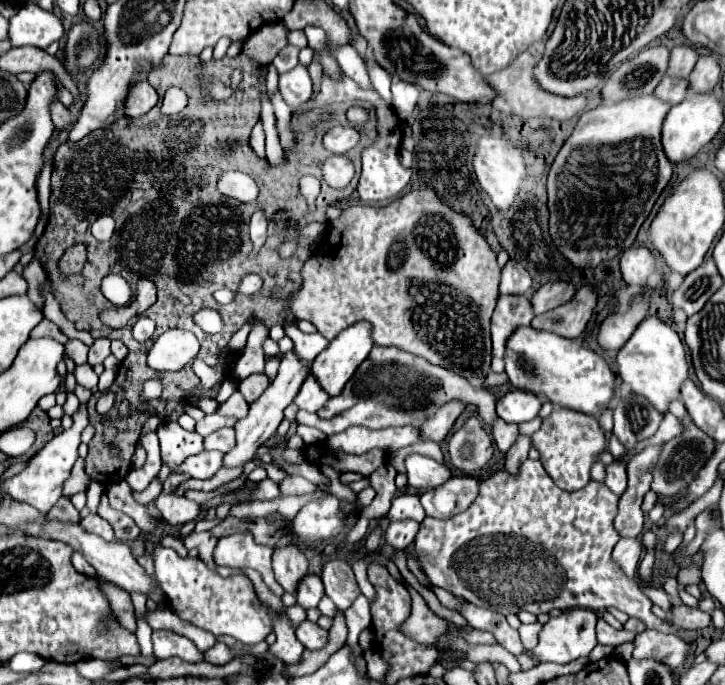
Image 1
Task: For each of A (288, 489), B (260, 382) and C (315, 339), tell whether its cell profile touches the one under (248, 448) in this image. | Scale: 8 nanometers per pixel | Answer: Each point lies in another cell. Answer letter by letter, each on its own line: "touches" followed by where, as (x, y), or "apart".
A: apart
B: touches (260, 395)
C: touches (299, 361)

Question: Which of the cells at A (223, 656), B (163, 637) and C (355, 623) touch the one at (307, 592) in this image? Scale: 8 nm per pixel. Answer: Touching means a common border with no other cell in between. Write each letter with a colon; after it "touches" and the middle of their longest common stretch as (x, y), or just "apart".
A: apart
B: apart
C: apart

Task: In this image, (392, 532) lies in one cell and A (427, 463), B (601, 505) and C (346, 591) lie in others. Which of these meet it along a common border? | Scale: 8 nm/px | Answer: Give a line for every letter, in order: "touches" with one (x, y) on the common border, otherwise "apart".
A: apart
B: touches (416, 533)
C: apart

